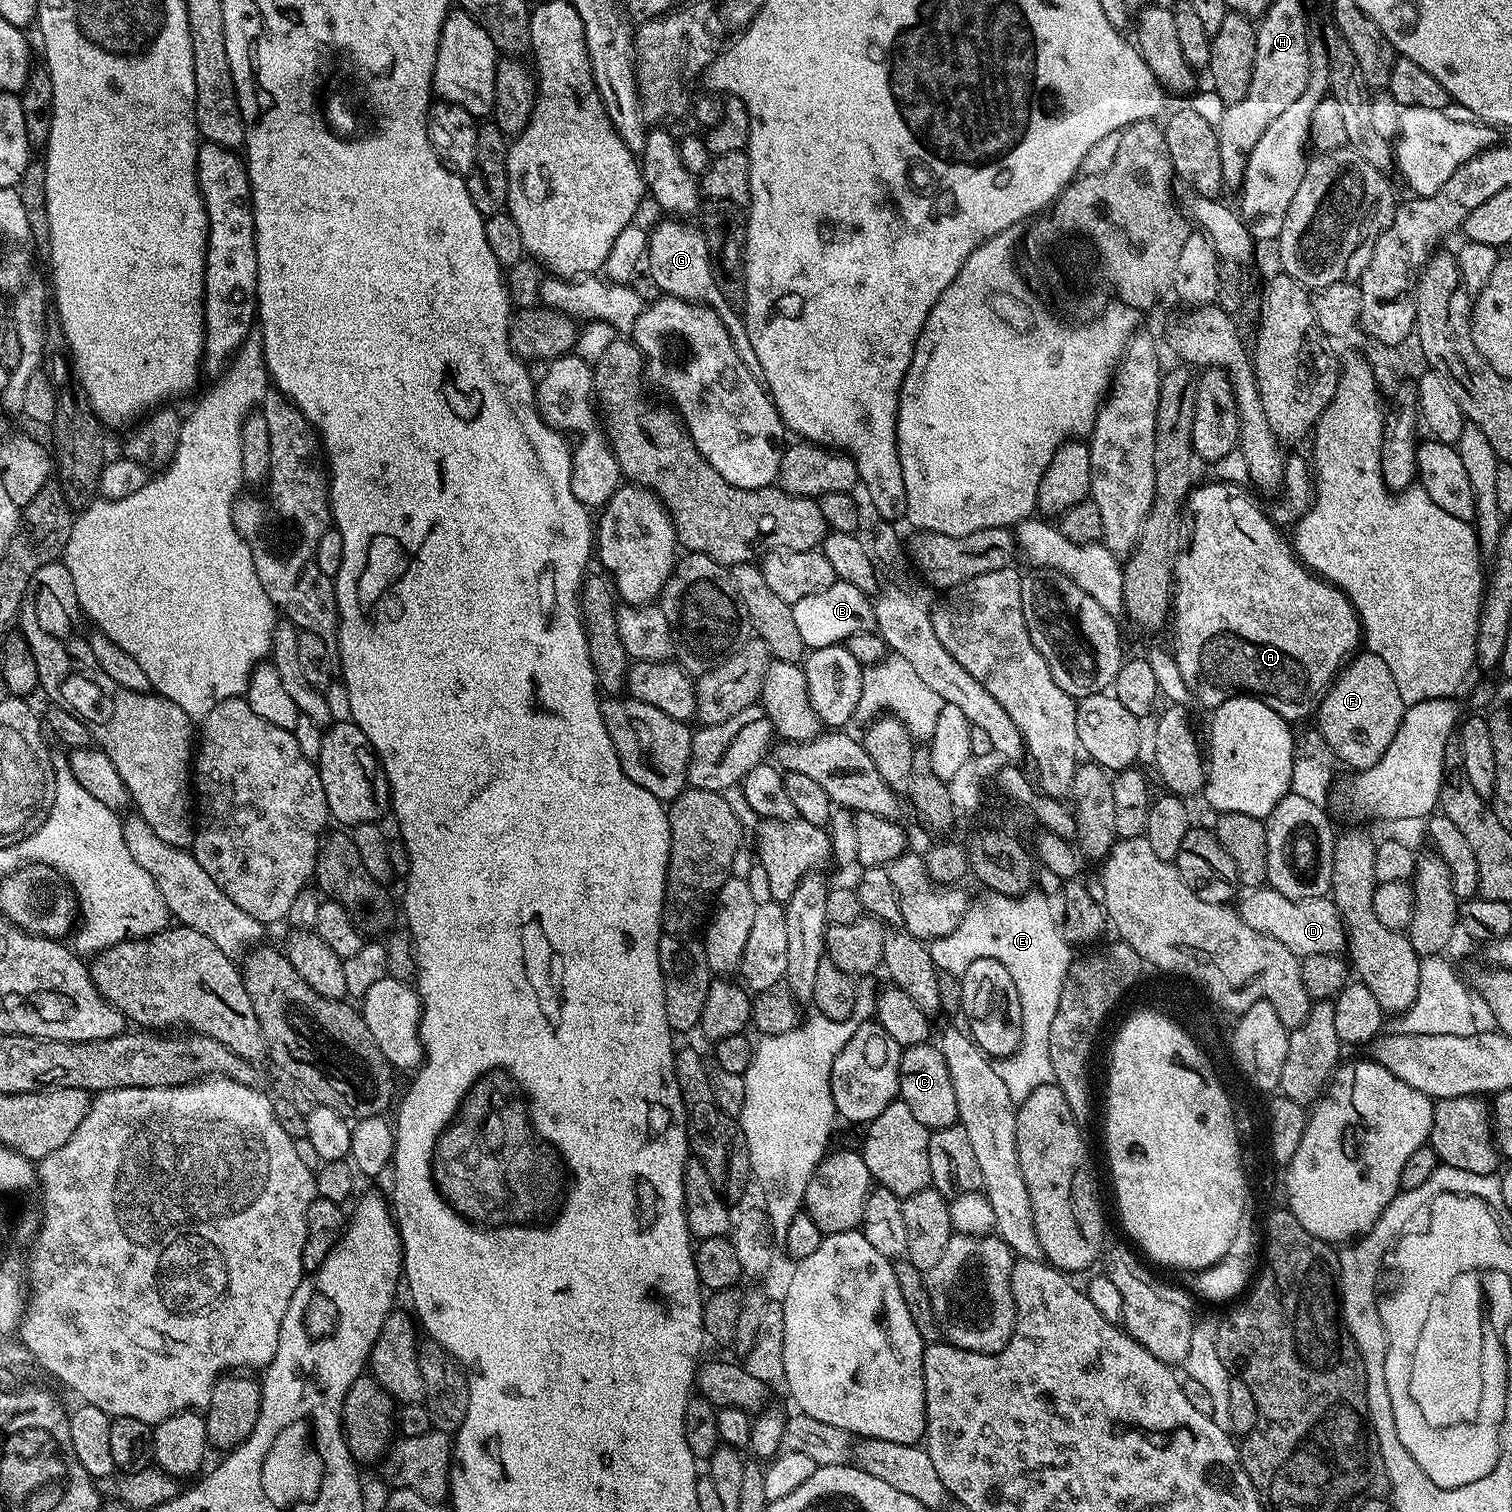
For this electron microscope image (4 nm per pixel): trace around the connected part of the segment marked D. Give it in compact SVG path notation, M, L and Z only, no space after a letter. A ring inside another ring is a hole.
M1261 886L1244 895L1248 896L1241 895L1240 904L1238 903L1242 922L1246 922L1246 926L1253 930L1282 942L1282 946L1286 946L1286 950L1290 950L1295 956L1303 958L1314 954L1336 954L1345 947L1344 921L1340 919L1340 911L1331 898L1319 896L1291 900L1267 886Z

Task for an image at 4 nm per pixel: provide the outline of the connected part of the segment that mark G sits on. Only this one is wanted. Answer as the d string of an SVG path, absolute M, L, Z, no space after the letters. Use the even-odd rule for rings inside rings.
M664 218L664 221L648 232L648 251L646 253L646 272L661 289L663 295L676 296L680 300L691 300L701 306L707 306L720 317L730 334L730 342L734 342L734 350L738 350L738 358L758 378L763 377L762 362L758 362L758 354L754 354L754 346L750 346L750 334L746 334L746 326L741 313L736 312L722 298L722 290L716 285L717 273L714 271L712 256L708 252L708 241L703 231L695 227L683 228L676 218ZM696 231L696 232L695 232Z

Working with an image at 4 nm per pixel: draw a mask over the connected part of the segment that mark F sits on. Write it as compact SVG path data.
M1364 650L1353 655L1328 685L1318 705L1318 729L1341 765L1349 764L1352 770L1366 769L1385 754L1398 732L1405 709L1386 662Z

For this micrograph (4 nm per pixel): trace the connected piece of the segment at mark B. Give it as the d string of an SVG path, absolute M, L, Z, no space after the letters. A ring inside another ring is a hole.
M837 579L836 583L818 594L806 594L806 598L798 598L798 602L791 606L798 634L802 634L802 642L808 650L844 644L854 634L870 632L876 627L876 615L869 593L842 579Z

